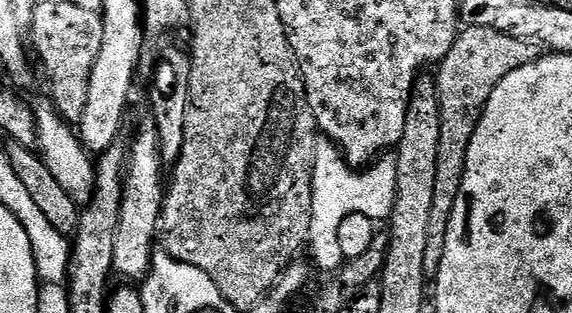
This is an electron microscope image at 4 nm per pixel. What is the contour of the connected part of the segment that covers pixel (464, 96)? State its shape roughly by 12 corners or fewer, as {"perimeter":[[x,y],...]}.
{"perimeter":[[460,29],[438,63],[441,134],[424,258],[440,270],[469,144],[497,84],[541,50]]}

